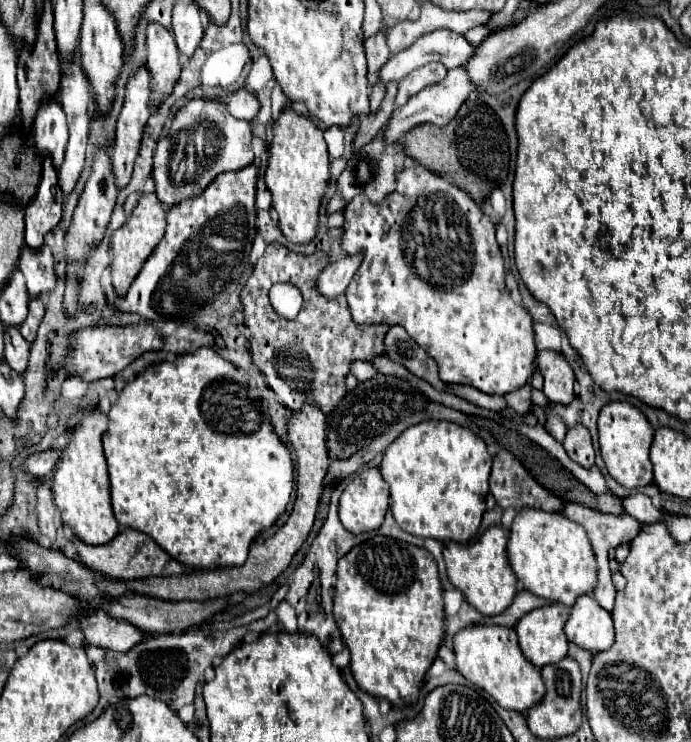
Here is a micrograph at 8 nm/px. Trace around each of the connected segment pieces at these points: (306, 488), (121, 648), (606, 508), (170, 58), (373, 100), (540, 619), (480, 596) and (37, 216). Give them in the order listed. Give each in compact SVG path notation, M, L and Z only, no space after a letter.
M304 406L300 412L292 414L292 424L288 428L290 434L290 444L296 454L296 502L294 510L288 518L288 522L268 540L262 544L252 544L248 560L242 566L236 568L214 568L214 570L196 570L192 574L182 574L182 576L168 576L168 578L144 578L144 580L130 580L130 582L118 582L118 580L98 580L98 590L104 598L118 598L126 594L140 594L140 596L150 596L150 598L160 598L168 602L178 602L178 600L210 600L210 598L220 598L220 596L232 596L238 592L248 592L252 594L254 590L270 584L278 574L282 574L292 556L300 550L300 546L306 542L318 500L324 490L324 478L330 466L328 460L328 450L326 450L326 416L320 412L318 406Z
M98 610L82 618L80 628L88 644L110 648L116 652L126 652L134 648L138 642L142 642L144 636L148 636L144 630L138 630L138 626L134 626L132 622L114 618L104 610Z
M608 492L608 494L596 494L596 512L602 512L602 514L624 514L624 508L622 508L622 502L620 498L614 494L614 492Z
M152 22L148 24L148 64L152 76L150 108L158 108L170 94L180 78L180 52L170 30Z
M376 82L372 86L372 92L370 92L370 110L372 112L378 110L378 106L382 104L382 100L384 100L384 86L382 86L382 82Z
M548 604L528 612L516 624L522 652L536 668L556 664L568 654L568 638L564 634L566 620L566 606Z
M502 524L490 526L480 538L472 544L456 544L448 542L444 548L444 560L450 582L464 594L464 598L482 614L496 616L502 614L516 596L516 574L508 562L506 544L510 530Z
M50 158L42 164L42 176L34 200L26 206L26 246L40 250L44 236L58 226L62 218L62 190L58 186L58 174Z

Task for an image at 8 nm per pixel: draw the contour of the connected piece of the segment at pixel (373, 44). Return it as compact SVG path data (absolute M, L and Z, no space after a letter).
M380 30L378 34L372 34L370 38L366 38L364 40L364 50L366 50L366 60L368 60L368 78L376 80L378 70L390 58L390 50L386 46L386 32Z

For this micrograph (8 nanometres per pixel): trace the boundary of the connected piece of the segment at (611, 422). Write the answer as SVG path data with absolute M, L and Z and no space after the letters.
M610 402L602 408L598 418L600 434L600 454L608 468L608 474L620 482L624 488L640 488L652 484L652 466L650 466L650 446L654 430L646 416L628 402Z

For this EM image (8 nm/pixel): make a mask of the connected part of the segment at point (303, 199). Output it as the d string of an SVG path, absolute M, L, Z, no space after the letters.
M286 108L280 114L280 118L272 126L272 134L274 134L274 138L270 142L270 160L268 160L268 168L266 168L266 186L272 194L272 208L280 216L278 226L280 226L282 234L286 236L286 240L290 240L294 244L308 244L316 236L320 202L322 202L322 198L326 194L326 186L330 182L330 158L328 158L326 142L324 142L322 130L316 126L316 122L306 116L296 114L292 108Z

